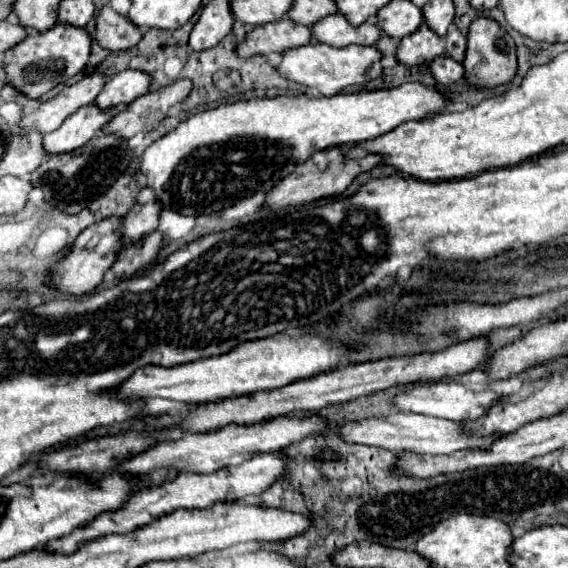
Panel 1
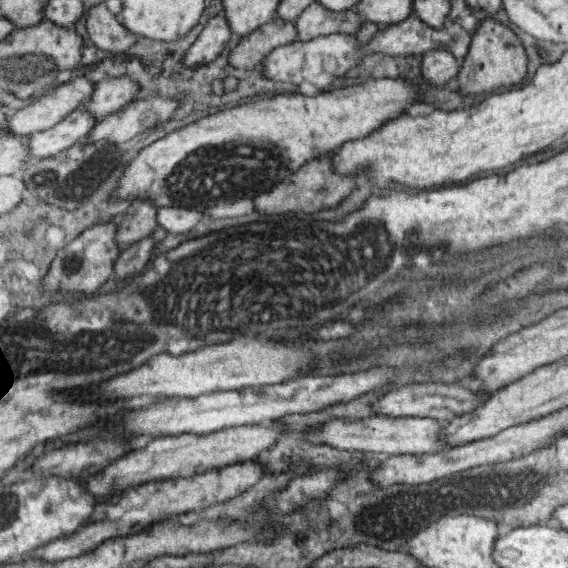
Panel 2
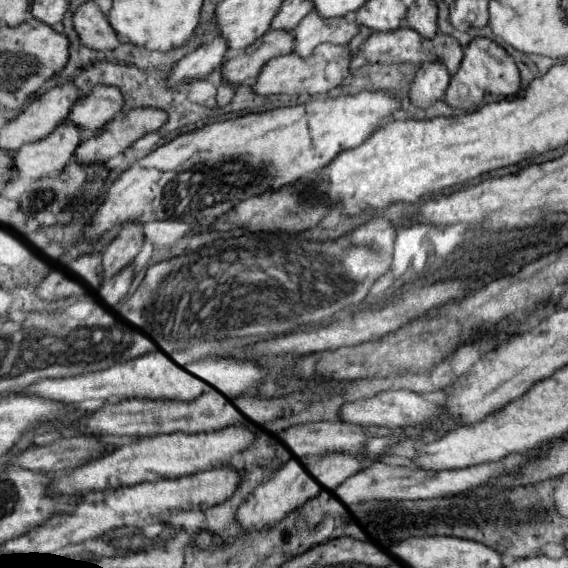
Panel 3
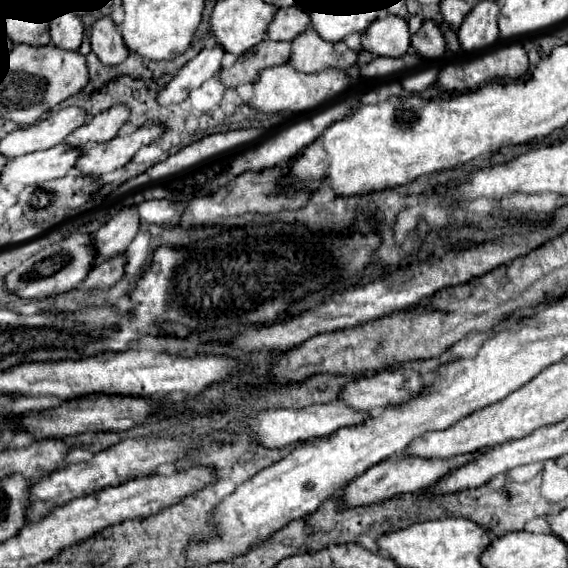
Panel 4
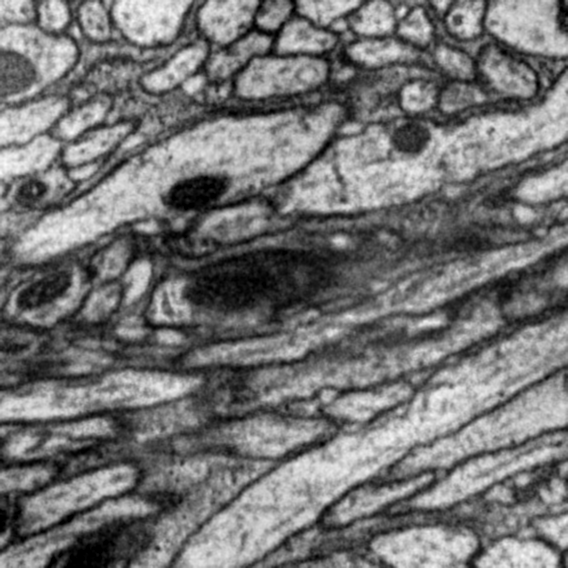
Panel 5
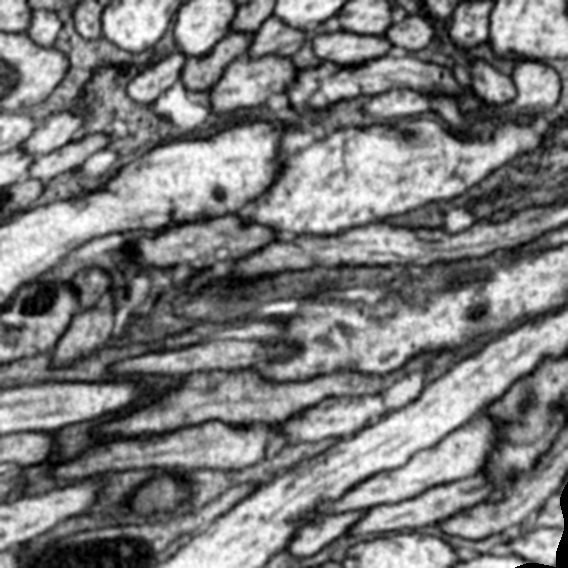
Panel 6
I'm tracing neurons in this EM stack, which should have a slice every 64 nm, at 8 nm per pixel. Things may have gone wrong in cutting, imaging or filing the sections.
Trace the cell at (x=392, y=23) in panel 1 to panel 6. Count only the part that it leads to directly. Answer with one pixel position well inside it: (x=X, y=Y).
(x=368, y=14)

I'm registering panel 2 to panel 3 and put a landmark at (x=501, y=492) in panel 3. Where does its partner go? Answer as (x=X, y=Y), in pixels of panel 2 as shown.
(x=489, y=469)

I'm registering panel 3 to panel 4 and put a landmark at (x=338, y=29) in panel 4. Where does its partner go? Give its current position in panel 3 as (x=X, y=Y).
(x=331, y=11)

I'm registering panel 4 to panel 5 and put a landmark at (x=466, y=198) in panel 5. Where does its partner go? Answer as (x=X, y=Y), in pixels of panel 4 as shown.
(x=460, y=182)

